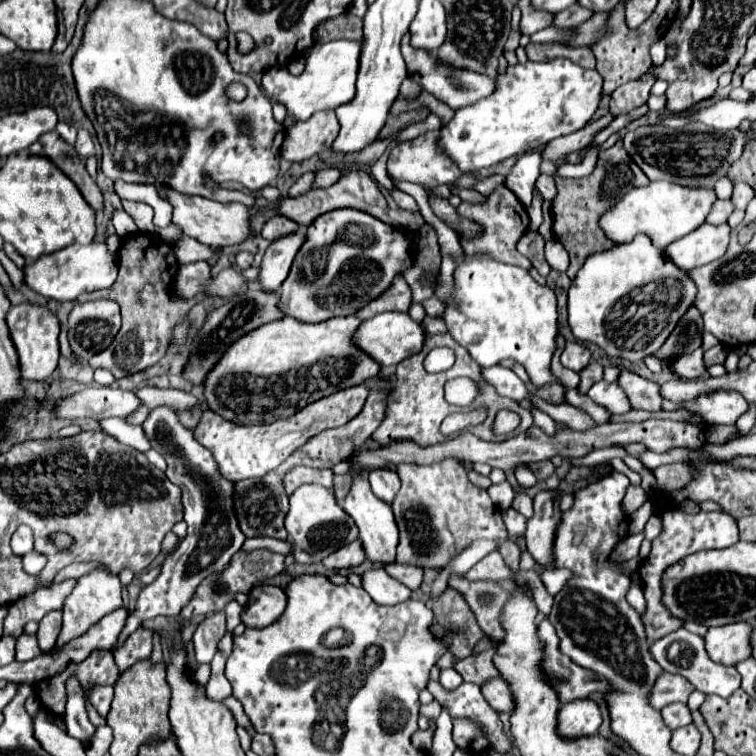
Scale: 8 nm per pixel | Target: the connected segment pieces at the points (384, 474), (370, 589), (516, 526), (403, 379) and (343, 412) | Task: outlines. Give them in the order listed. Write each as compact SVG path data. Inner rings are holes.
M377 468L377 470L371 470L369 484L373 494L377 494L383 502L391 504L401 486L401 480L393 468Z
M371 568L367 572L361 574L361 584L365 588L365 592L373 598L373 602L377 604L399 604L411 598L411 590L391 578L383 568Z
M513 508L502 511L502 518L509 534L509 542L515 542L517 536L525 536L525 526L527 518L518 513Z
M445 332L445 334L433 334L433 336L429 336L427 342L425 342L425 348L423 348L419 354L409 356L407 360L403 360L403 362L397 366L397 380L395 380L393 394L389 396L389 402L387 402L387 416L385 416L385 422L375 430L373 440L381 442L383 446L385 446L385 444L391 444L391 442L397 442L397 440L411 440L411 442L421 444L421 446L433 446L433 444L445 442L445 436L439 432L439 426L441 426L441 422L443 422L443 418L445 418L447 414L459 412L461 408L451 406L451 404L445 402L445 398L443 398L443 386L445 386L447 380L457 378L457 376L469 376L469 378L473 378L475 382L479 382L481 388L483 388L481 396L473 402L471 408L485 406L485 408L487 408L487 420L485 420L483 424L471 428L471 434L479 436L481 440L495 442L497 436L491 432L491 424L493 424L495 414L497 414L501 408L513 410L513 412L517 412L517 414L521 416L523 422L521 422L521 426L519 426L517 432L525 432L525 430L533 424L533 414L531 414L529 410L521 410L519 402L515 402L515 400L511 400L511 398L505 398L505 396L495 396L495 388L493 388L489 382L485 382L483 376L481 376L481 366L477 366L477 362L473 362L473 358L467 354L467 350L465 350L463 346L459 346L459 344L451 338L449 332ZM437 346L449 346L449 348L453 348L457 360L455 360L453 368L449 368L449 370L445 370L445 372L439 372L439 374L429 374L429 372L423 368L423 360L425 360L425 356L427 356L433 348L437 348Z
M353 386L333 396L325 396L285 420L275 420L269 424L263 422L263 424L241 426L227 422L213 412L205 412L205 418L201 418L201 426L197 426L195 430L195 438L213 452L213 456L221 466L221 472L233 478L235 482L245 478L263 478L267 472L275 470L283 460L287 460L309 438L317 436L323 430L337 428L353 420L361 412L367 394L369 394L367 386Z

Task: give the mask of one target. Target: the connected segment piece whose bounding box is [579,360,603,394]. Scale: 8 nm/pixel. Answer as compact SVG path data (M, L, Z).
M593 360L593 362L591 362L591 364L589 364L589 366L587 366L579 376L581 376L579 392L581 392L581 394L585 394L585 392L589 390L589 386L593 386L595 382L599 382L599 380L603 378L603 366L601 366L599 362L595 362L595 360Z

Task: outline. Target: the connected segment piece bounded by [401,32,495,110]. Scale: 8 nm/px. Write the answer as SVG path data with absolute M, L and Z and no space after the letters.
M409 32L401 38L401 54L407 62L409 74L413 74L413 78L417 78L427 92L431 92L433 96L437 96L455 110L473 104L493 92L493 82L495 82L493 78L485 78L483 74L473 74L467 70L449 70L449 66L437 66L437 58L433 54L423 54L423 50L413 50L409 44Z

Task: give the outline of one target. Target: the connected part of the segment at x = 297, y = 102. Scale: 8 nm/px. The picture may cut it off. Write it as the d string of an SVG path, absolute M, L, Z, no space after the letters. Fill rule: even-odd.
M331 40L325 44L315 44L307 52L307 64L303 74L293 76L287 72L287 68L273 68L263 72L261 86L269 98L281 102L289 114L297 116L297 120L309 120L319 110L335 110L337 106L353 100L355 80L359 72L359 56L361 40Z

